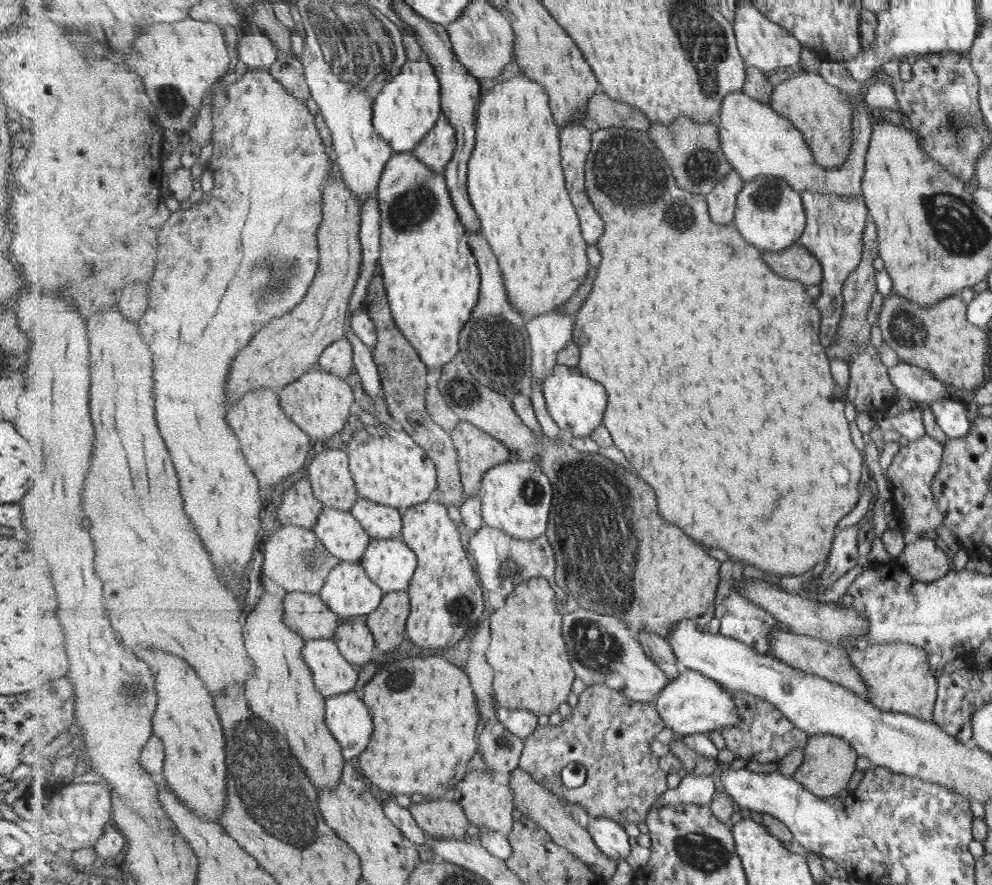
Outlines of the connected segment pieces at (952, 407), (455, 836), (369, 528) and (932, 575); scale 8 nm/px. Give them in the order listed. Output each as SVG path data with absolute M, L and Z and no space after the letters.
M957 398L939 399L929 404L934 421L947 438L961 438L968 433L966 409Z
M424 800L408 808L427 836L437 840L463 841L469 819L464 808L455 800Z
M360 497L351 512L372 539L401 537L404 527L402 510Z
M918 539L905 545L895 561L913 580L927 584L940 579L949 570L947 556L931 540Z

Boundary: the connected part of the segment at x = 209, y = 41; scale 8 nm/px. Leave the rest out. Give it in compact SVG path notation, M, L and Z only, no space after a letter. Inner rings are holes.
M189 16L186 20L175 24L163 23L143 28L143 32L134 40L128 64L145 83L147 93L158 111L161 128L185 134L197 122L199 112L204 106L204 98L227 76L231 64L231 56L227 52L223 35L222 25L194 20Z

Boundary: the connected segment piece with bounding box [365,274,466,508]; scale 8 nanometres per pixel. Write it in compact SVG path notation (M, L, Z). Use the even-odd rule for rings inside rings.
M375 274L371 284L368 288L365 311L373 319L378 330L377 344L373 348L373 353L382 378L387 409L393 414L392 417L395 418L397 426L407 431L434 460L438 471L438 488L443 494L439 503L445 507L462 508L466 500L460 474L460 456L451 434L447 430L443 430L437 422L433 422L433 418L427 414L427 408L425 408L425 394L427 394L427 386L429 386L427 384L429 366L425 364L424 360L421 360L420 353L398 327L388 301L384 276Z

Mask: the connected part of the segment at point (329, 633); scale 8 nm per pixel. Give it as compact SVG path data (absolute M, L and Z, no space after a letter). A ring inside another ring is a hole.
M287 592L283 599L284 621L306 641L333 639L340 617L329 609L320 594Z

